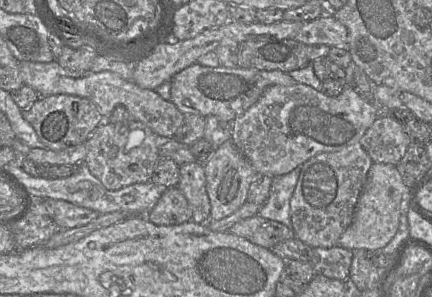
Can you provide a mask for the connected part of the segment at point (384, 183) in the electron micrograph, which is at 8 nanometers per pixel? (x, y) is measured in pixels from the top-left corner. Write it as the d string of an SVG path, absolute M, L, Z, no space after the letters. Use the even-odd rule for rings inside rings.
M373 163L356 203L352 221L340 236L338 245L349 250L382 249L398 230L405 190L406 185L396 165Z

